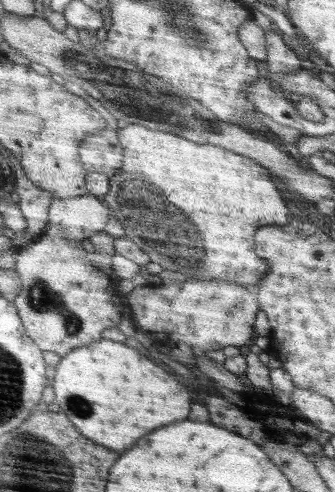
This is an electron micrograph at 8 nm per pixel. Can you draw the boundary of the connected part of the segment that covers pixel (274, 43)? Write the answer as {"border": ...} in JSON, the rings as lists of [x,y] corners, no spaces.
{"border":[[[280,31],[269,32],[268,68],[276,74],[291,74],[308,64],[304,63],[295,51],[285,43],[284,34]]]}

